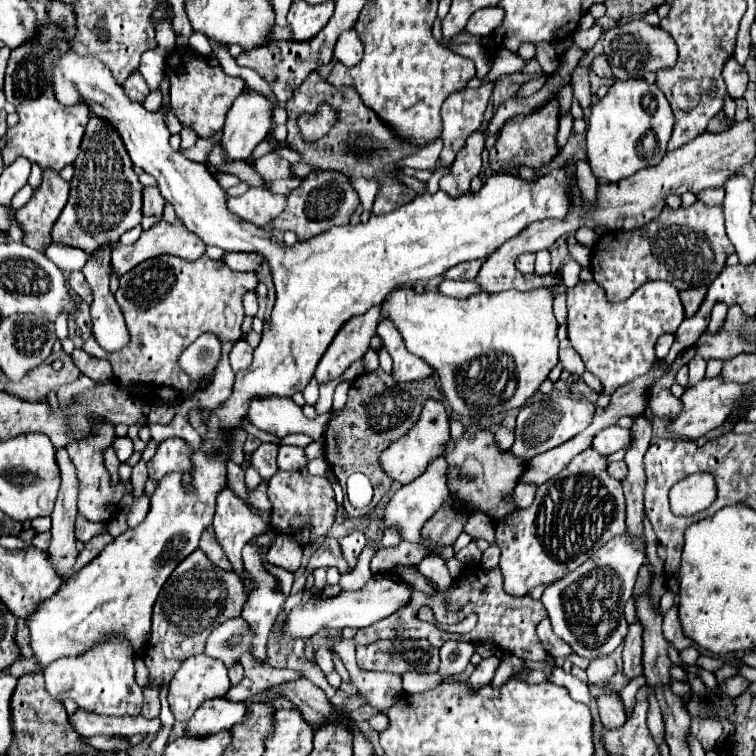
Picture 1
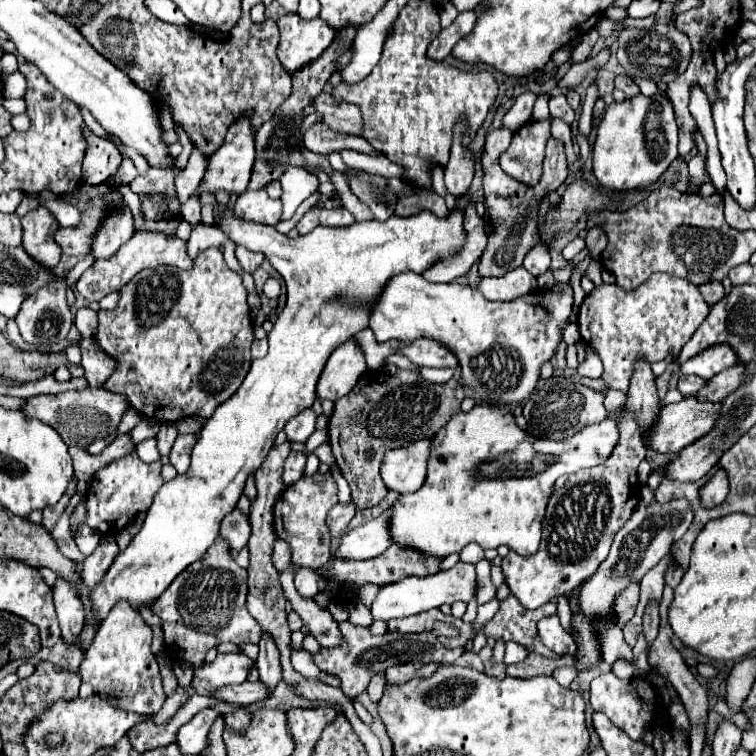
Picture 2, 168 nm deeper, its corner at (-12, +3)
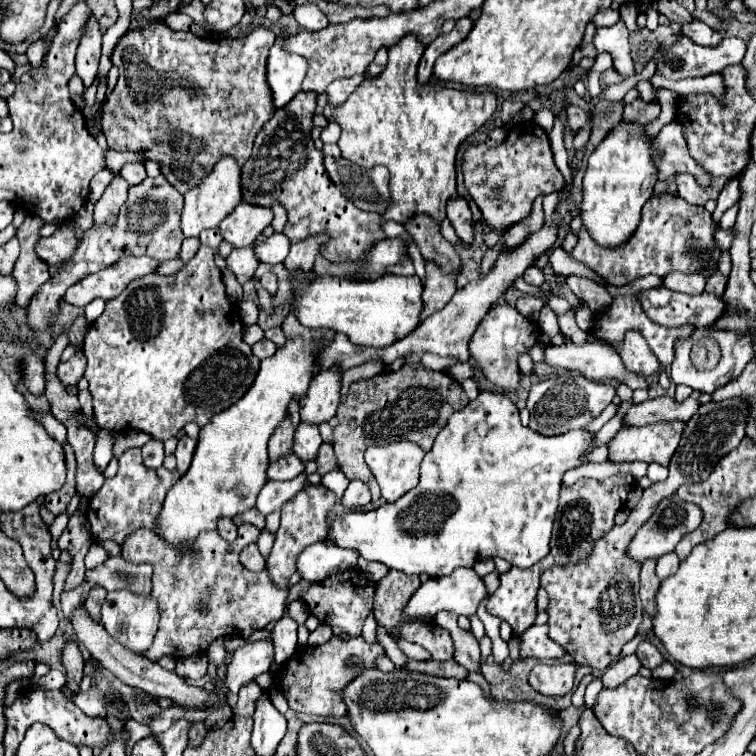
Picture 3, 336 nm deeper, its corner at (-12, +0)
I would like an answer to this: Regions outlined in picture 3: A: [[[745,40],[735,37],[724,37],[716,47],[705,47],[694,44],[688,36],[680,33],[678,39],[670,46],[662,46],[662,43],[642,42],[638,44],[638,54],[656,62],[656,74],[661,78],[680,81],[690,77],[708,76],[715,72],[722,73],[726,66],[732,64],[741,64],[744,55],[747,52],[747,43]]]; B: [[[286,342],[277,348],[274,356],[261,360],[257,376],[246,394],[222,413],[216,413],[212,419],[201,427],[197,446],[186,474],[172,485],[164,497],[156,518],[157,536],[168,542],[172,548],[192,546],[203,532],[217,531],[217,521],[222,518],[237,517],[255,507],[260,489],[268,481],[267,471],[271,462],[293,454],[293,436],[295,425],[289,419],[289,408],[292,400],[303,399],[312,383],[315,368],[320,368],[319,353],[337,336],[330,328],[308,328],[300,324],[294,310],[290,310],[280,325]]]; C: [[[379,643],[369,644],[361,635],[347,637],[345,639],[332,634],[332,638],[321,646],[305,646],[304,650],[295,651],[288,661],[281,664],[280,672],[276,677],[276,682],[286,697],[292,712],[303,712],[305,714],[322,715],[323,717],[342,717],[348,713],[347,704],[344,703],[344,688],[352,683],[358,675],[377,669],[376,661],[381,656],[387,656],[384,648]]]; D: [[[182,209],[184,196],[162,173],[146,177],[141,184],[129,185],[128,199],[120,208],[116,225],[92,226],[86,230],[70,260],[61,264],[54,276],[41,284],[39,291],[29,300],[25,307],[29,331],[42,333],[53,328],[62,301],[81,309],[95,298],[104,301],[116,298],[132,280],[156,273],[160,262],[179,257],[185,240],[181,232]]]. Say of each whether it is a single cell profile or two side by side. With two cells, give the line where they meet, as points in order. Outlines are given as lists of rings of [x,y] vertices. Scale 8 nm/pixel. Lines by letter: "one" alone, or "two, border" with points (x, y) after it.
A: one
B: two, border (288, 417), (273, 431), (266, 446), (270, 463)
C: one
D: two, border (159, 262), (150, 255), (123, 255), (74, 283), (63, 294), (63, 300)

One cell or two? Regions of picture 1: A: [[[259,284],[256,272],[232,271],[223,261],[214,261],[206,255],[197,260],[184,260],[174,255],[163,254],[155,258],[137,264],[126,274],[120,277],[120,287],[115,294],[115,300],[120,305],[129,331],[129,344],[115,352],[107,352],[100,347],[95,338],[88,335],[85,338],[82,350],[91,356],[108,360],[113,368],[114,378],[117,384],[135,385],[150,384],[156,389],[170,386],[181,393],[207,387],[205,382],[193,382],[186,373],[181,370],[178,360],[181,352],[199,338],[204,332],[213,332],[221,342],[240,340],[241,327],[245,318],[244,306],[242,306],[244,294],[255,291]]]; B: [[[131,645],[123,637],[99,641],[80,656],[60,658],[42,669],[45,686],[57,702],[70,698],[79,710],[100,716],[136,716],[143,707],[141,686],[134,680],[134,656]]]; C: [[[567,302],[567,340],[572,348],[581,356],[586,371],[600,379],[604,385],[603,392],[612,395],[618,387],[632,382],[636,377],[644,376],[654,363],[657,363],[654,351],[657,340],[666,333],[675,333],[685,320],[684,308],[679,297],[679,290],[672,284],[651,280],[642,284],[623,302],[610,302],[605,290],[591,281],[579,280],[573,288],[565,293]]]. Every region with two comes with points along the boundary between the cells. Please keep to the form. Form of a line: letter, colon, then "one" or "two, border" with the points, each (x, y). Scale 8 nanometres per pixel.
A: one
B: one
C: one

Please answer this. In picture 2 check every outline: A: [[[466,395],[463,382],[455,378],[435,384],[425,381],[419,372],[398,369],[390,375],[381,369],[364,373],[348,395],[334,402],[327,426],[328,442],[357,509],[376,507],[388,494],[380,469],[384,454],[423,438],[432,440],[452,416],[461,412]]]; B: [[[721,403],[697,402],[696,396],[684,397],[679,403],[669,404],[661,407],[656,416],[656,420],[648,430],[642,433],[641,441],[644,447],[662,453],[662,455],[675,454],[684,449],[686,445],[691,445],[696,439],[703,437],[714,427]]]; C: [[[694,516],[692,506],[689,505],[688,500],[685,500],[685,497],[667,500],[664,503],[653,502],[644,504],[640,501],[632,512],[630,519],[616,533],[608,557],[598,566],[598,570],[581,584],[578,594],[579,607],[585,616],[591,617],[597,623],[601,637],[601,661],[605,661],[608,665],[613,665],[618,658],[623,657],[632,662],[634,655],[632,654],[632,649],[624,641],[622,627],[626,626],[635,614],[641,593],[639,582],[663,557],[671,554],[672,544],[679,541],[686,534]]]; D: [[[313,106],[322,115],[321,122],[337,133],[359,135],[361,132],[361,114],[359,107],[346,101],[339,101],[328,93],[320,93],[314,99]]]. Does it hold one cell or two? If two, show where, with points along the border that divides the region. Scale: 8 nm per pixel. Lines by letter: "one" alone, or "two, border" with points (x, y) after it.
A: one
B: one
C: two, border (638, 582), (635, 581), (629, 584), (614, 600), (613, 615), (622, 626)
D: one

